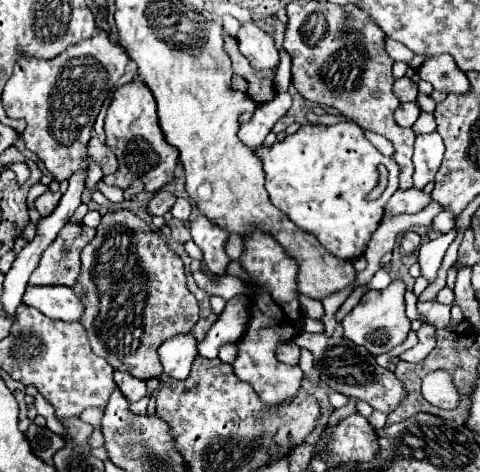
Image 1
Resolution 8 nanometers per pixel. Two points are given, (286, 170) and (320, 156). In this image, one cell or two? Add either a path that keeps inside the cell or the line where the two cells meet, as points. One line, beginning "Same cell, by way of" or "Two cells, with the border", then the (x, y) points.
Same cell, by way of (303, 161)

